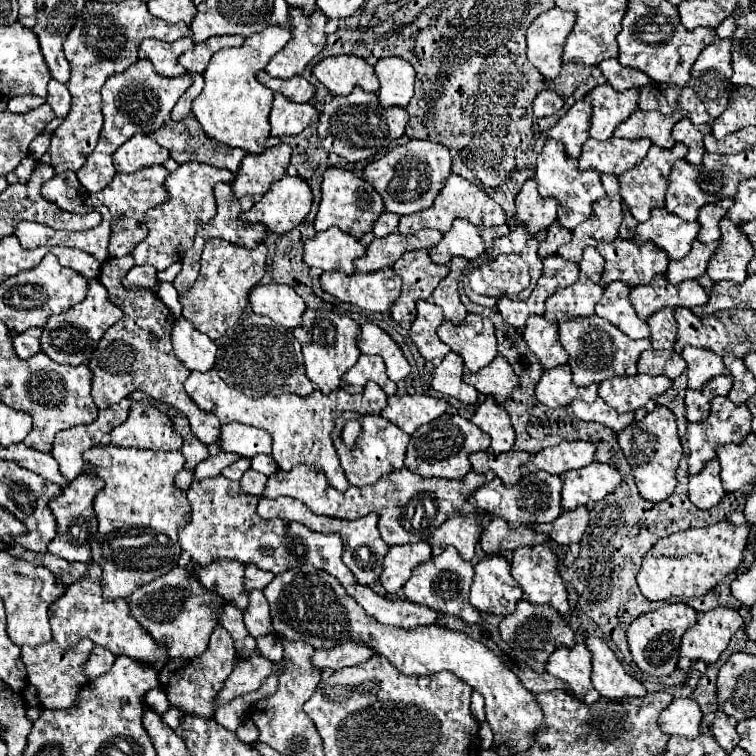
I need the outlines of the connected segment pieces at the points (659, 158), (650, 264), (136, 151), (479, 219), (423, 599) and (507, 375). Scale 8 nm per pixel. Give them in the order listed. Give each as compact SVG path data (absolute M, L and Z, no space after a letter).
M675 143L675 147L671 149L661 149L657 145L653 145L647 153L647 157L633 169L625 171L625 175L619 175L619 183L621 183L621 197L625 201L625 205L629 207L631 215L637 221L647 221L651 209L655 207L663 207L665 205L665 191L667 191L667 179L669 179L669 169L673 167L675 161L683 159L687 155L687 147L683 143Z
M613 239L609 243L597 243L597 251L605 259L605 271L601 275L601 287L611 281L623 281L627 285L649 283L653 275L665 273L669 257L653 243L637 245L633 239Z
M137 133L115 151L113 165L117 173L135 173L143 167L163 165L167 159L169 159L169 151L157 145L151 135Z
M453 173L443 189L439 191L433 207L425 209L425 211L419 211L419 213L413 213L413 215L403 215L401 221L399 221L399 233L401 235L411 235L411 233L417 233L421 229L437 229L441 233L447 233L451 229L451 223L457 219L457 217L463 217L467 221L471 221L473 225L485 225L485 227L493 227L493 225L503 225L505 223L505 211L489 197L485 195L485 191L481 191L479 187L475 187L473 183L469 183L467 179L461 179L461 175Z
M445 547L445 551L441 555L431 557L429 561L419 563L413 569L413 575L403 585L403 593L405 593L405 599L409 599L411 603L433 607L441 613L451 613L451 615L463 619L465 623L479 623L481 613L469 603L471 579L473 579L473 565L469 561L461 559L453 547Z
M497 355L481 371L477 371L477 373L465 371L463 381L467 385L473 385L477 391L495 397L497 403L503 403L511 395L511 391L517 387L519 377L507 359L503 355Z

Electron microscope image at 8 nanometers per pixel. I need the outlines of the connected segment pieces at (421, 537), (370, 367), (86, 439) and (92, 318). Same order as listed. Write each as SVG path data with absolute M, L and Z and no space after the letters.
M299 465L291 471L277 471L275 475L271 475L263 495L267 499L277 499L281 495L287 495L287 497L303 501L317 515L331 515L337 519L357 519L367 513L377 513L383 541L387 545L405 545L405 543L415 543L415 541L427 541L429 535L441 523L445 523L445 519L449 519L449 515L475 513L479 517L481 527L485 529L491 523L493 515L485 511L477 511L477 509L465 509L465 505L469 503L467 497L479 487L483 487L493 477L495 477L493 471L487 471L487 473L471 471L463 479L457 479L457 481L439 479L439 477L423 479L403 467L389 475L383 475L375 485L367 485L361 489L349 487L345 493L341 493L333 489L331 485L327 485L323 471L307 467L307 465Z
M361 355L359 361L341 377L341 387L347 393L359 393L367 381L375 381L387 395L395 395L397 385L387 377L383 359L377 355Z
M115 404L100 410L97 419L91 425L75 425L71 429L61 431L61 435L55 437L51 451L51 455L59 463L61 473L73 481L85 467L81 453L100 444L104 436L108 435L114 427L124 423L128 416L128 409Z
M91 279L87 297L81 303L77 303L75 307L71 307L65 313L49 317L47 325L43 327L43 335L41 335L41 351L49 359L53 359L57 363L67 363L67 365L73 365L73 367L81 365L91 357L91 353L97 347L97 343L103 337L103 333L117 319L121 319L121 315L123 315L123 311L107 299L107 291L99 283L99 279Z

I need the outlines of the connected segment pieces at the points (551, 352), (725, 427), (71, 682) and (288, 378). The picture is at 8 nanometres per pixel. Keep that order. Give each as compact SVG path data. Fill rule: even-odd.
M531 315L523 331L529 349L537 355L537 359L541 359L545 369L563 365L569 359L569 353L565 351L565 347L561 347L561 341L557 339L557 331L559 325L549 323L543 315Z
M717 397L711 403L711 413L705 421L701 423L689 423L687 425L687 441L689 441L689 473L697 475L701 471L701 467L705 467L705 463L709 459L715 457L715 447L723 445L723 443L741 443L745 439L745 435L751 433L751 413L747 409L747 405L733 405L729 403L727 397Z
M53 639L41 647L23 647L21 649L21 661L25 663L27 679L31 681L31 685L37 687L39 701L43 707L67 709L75 703L77 691L87 683L87 677L83 675L81 665L89 659L91 649L93 649L93 643L89 643L89 639L81 639L81 643L71 649L61 649L57 645L57 641L53 641Z
M247 313L245 317L239 319L239 323L233 329L229 329L221 339L217 339L215 345L217 345L215 369L219 377L229 387L237 387L245 395L263 397L263 395L295 393L305 397L315 389L303 369L303 355L299 341L293 337L289 329L273 323L269 317Z

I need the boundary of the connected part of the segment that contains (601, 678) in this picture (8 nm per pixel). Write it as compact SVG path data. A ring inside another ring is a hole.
M587 637L585 645L593 655L593 685L607 699L643 697L647 689L643 683L627 675L615 653L601 637Z

